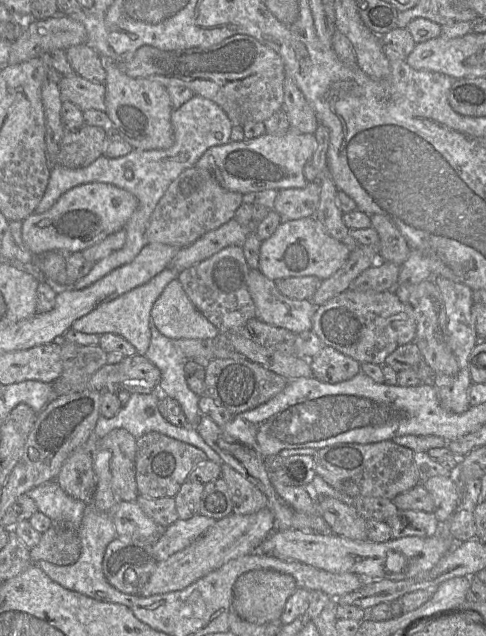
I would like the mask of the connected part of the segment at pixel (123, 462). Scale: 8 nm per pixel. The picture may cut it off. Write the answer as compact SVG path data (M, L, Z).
M116 428L97 440L97 449L107 449L112 458L112 490L118 500L135 501L138 497L135 481L136 439L126 429Z

